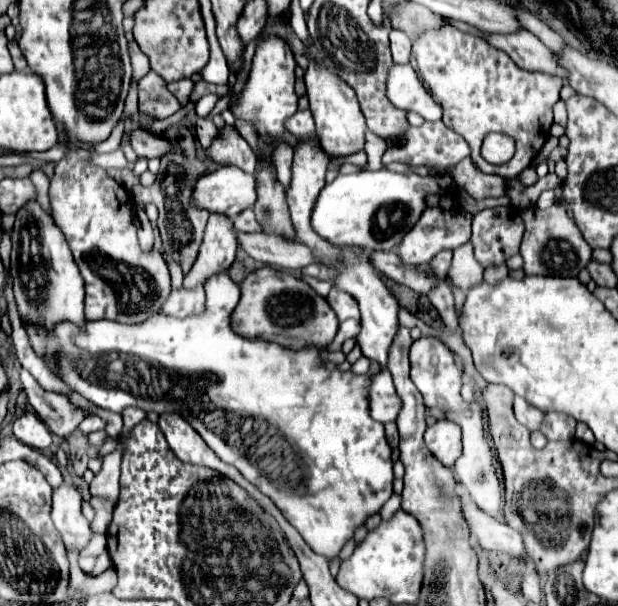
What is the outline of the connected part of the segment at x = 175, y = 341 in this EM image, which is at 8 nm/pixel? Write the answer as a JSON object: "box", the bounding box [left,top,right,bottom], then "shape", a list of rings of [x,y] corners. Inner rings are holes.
{"box":[27,273,393,557],"shape":[[[217,273],[213,277],[209,277],[209,281],[205,281],[205,293],[207,293],[207,303],[205,303],[205,311],[201,315],[193,315],[193,317],[185,317],[185,319],[177,319],[177,317],[167,317],[167,315],[155,315],[151,319],[147,319],[145,323],[139,323],[139,325],[121,325],[121,323],[115,323],[115,321],[107,321],[107,319],[99,319],[99,321],[87,321],[83,327],[75,327],[71,323],[57,323],[53,327],[53,335],[43,335],[43,333],[37,333],[35,329],[27,329],[29,333],[29,339],[31,339],[31,345],[35,349],[37,355],[45,357],[57,357],[57,367],[61,371],[61,375],[65,377],[65,383],[69,387],[73,387],[75,391],[79,391],[85,399],[89,399],[91,403],[95,403],[97,407],[101,409],[107,409],[107,411],[113,411],[113,413],[123,413],[123,409],[127,407],[139,407],[143,411],[155,411],[159,415],[163,413],[179,413],[187,423],[191,423],[191,427],[203,437],[203,441],[215,451],[215,455],[237,467],[245,479],[249,479],[253,485],[259,487],[261,493],[265,493],[267,497],[273,499],[273,503],[279,507],[279,511],[283,513],[283,517],[301,533],[301,537],[305,539],[305,543],[315,551],[315,553],[321,553],[325,557],[333,557],[341,551],[341,547],[345,545],[347,539],[353,537],[353,531],[357,525],[365,523],[365,519],[379,511],[383,507],[383,503],[391,497],[393,493],[393,463],[391,463],[391,447],[387,443],[387,437],[385,437],[385,429],[381,423],[377,423],[375,419],[371,419],[369,415],[369,399],[367,399],[367,387],[369,387],[369,377],[367,375],[353,375],[353,373],[339,373],[339,371],[333,371],[333,377],[331,377],[331,371],[327,371],[323,367],[323,361],[319,359],[319,349],[315,347],[309,347],[309,349],[301,349],[301,351],[291,351],[291,349],[283,349],[281,345],[277,343],[265,343],[265,341],[257,341],[257,339],[245,339],[241,335],[237,335],[233,329],[231,329],[231,313],[239,301],[239,285],[235,285],[227,273]],[[213,411],[223,411],[223,413],[233,413],[237,419],[241,419],[237,423],[237,419],[233,421],[233,431],[231,431],[231,437],[233,441],[237,443],[237,447],[229,445],[227,439],[223,435],[217,435],[213,427],[205,425],[205,417],[211,415]],[[259,469],[263,475],[267,475],[273,483],[277,483],[279,487],[293,487],[293,489],[279,489],[277,485],[273,485],[267,477],[263,477],[259,473]]]}

